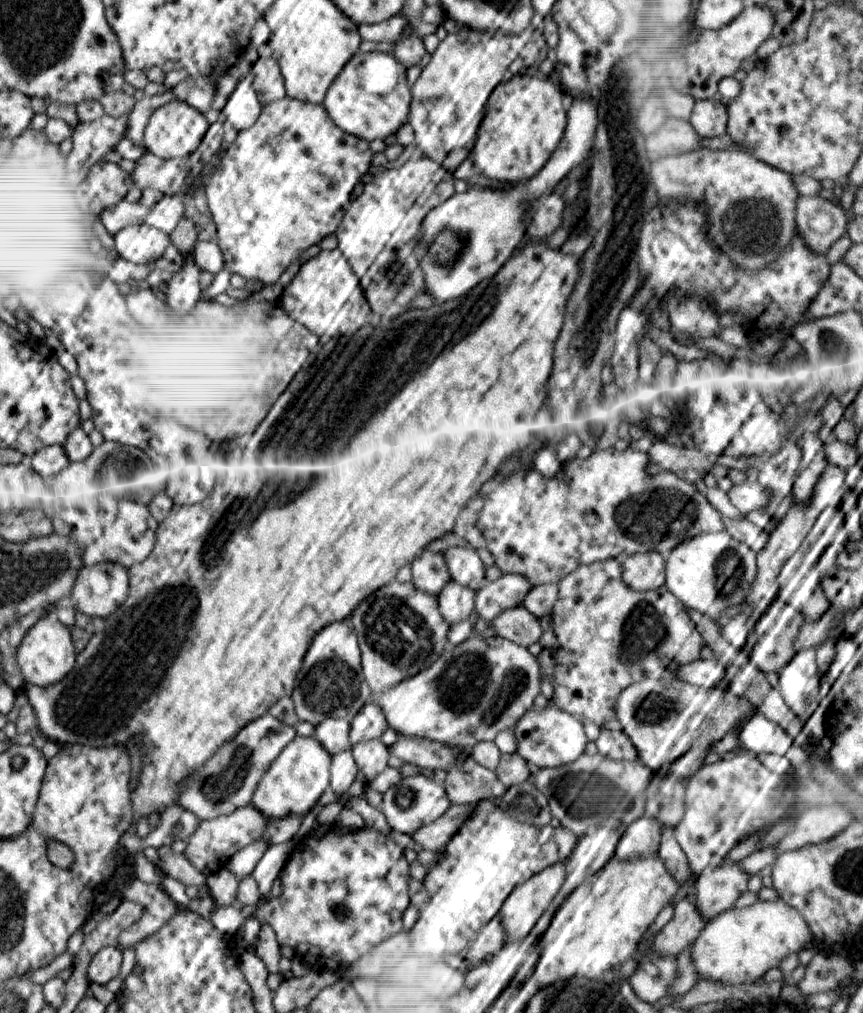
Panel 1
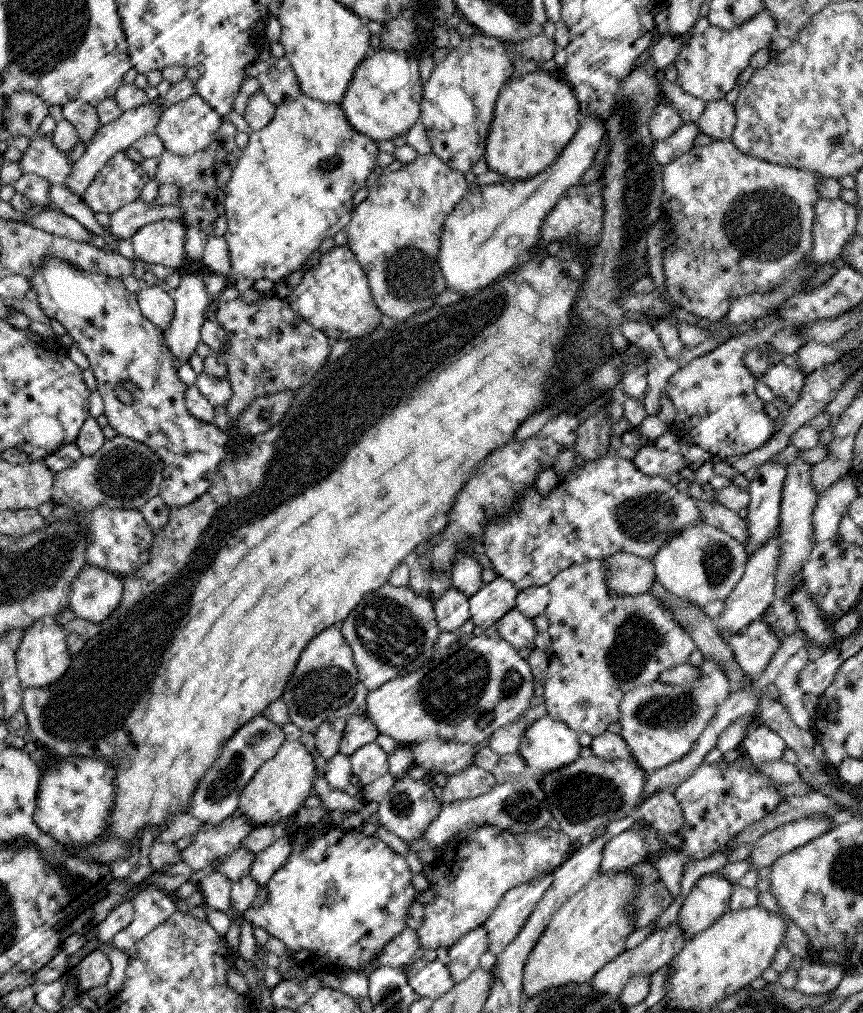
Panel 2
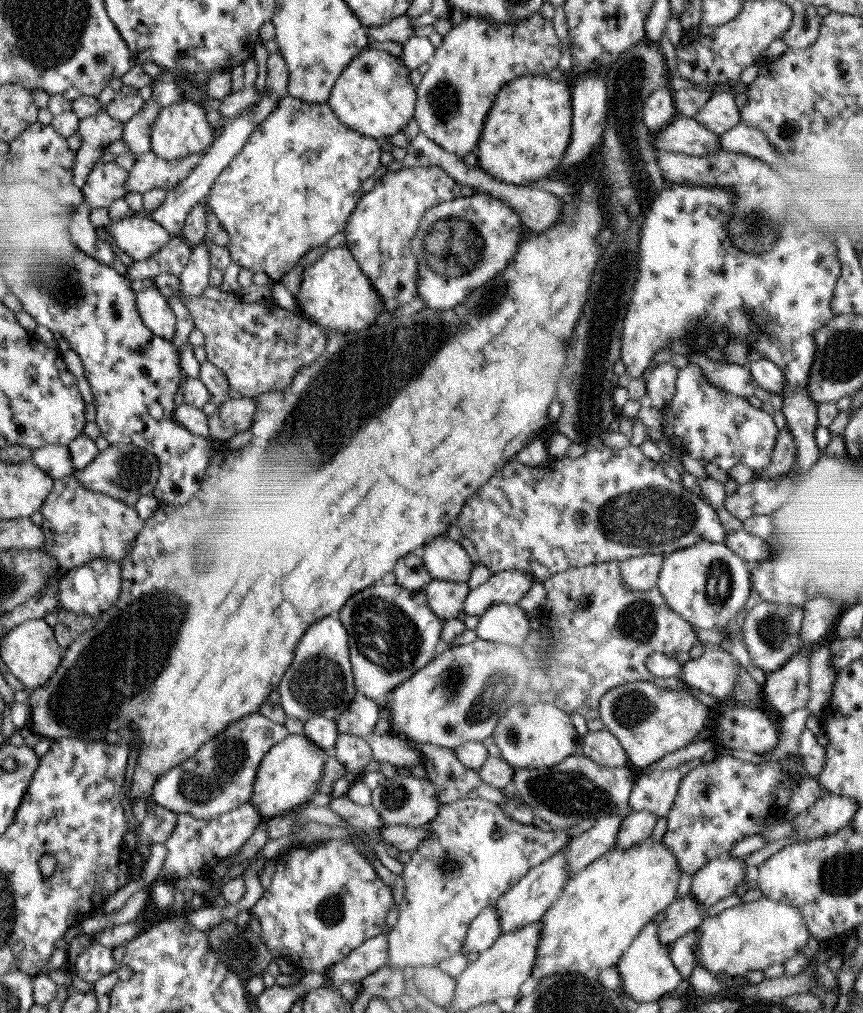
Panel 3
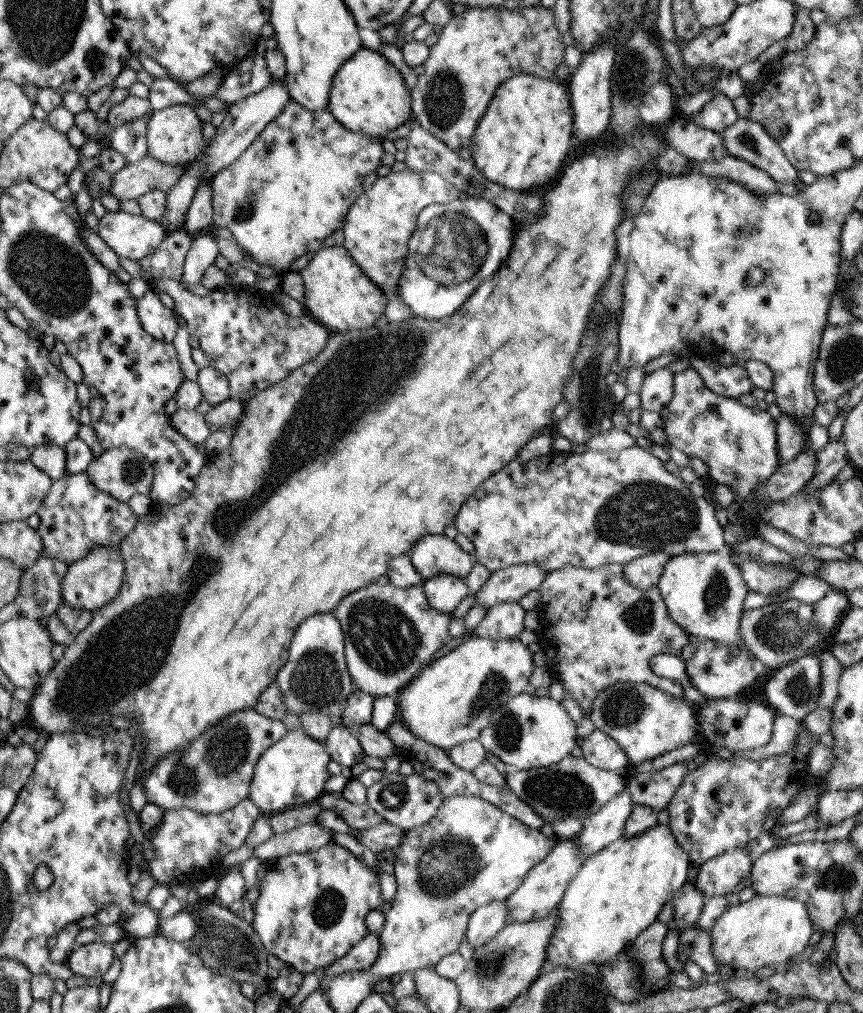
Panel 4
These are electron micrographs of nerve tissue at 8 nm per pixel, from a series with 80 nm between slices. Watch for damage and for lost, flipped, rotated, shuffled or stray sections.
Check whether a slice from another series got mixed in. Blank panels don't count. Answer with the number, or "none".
none

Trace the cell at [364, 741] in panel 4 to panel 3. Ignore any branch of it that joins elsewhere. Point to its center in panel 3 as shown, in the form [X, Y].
[388, 749]

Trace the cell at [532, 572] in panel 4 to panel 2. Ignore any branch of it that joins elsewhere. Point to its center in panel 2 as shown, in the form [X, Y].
[494, 601]

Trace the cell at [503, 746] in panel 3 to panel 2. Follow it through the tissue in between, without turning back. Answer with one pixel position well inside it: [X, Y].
[549, 744]

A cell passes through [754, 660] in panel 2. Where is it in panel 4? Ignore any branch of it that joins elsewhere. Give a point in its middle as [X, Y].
[775, 635]

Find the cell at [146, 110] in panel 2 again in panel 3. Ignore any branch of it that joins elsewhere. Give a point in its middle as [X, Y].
[96, 133]

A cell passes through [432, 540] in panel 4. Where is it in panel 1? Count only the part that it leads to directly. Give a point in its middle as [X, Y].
[466, 566]

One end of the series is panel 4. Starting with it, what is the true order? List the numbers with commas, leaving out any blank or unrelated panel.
4, 3, 1, 2

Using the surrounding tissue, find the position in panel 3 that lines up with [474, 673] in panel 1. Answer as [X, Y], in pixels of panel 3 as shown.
[465, 674]

